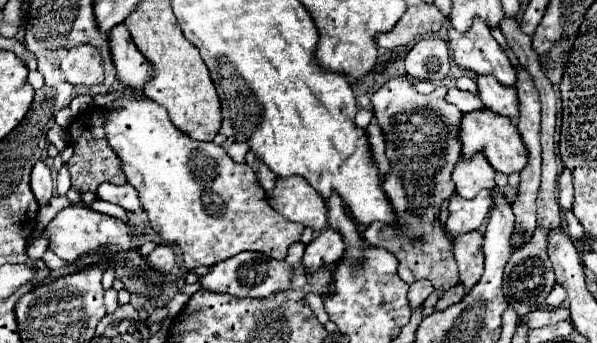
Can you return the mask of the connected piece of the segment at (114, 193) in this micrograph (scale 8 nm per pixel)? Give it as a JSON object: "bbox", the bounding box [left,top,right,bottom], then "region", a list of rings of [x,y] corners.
{"bbox":[97,183,141,211],"region":[[[101,183],[99,189],[97,189],[97,197],[103,199],[103,201],[109,201],[109,203],[115,203],[115,205],[123,207],[125,211],[139,211],[141,209],[137,191],[129,183],[125,183],[125,185]]]}

